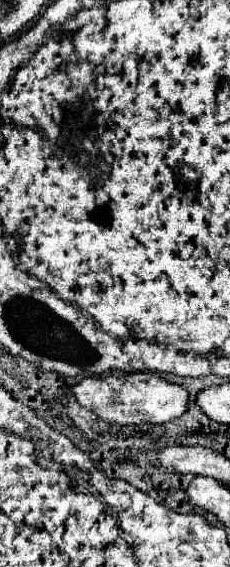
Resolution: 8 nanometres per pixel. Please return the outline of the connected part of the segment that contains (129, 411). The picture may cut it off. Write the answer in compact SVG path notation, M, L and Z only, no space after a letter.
M131 373L125 377L85 377L81 383L71 387L71 393L75 395L77 403L93 413L97 413L103 421L117 423L117 425L135 425L135 423L165 423L175 417L181 417L185 413L187 403L187 389L183 385L175 385L159 377L157 373Z

